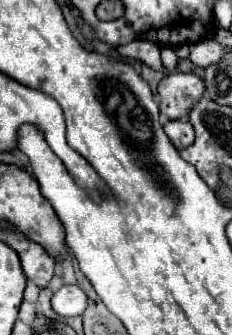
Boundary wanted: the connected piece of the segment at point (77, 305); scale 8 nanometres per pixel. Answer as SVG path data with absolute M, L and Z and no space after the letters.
M63 285L59 291L55 291L51 305L59 317L83 315L87 309L87 293L79 285Z

